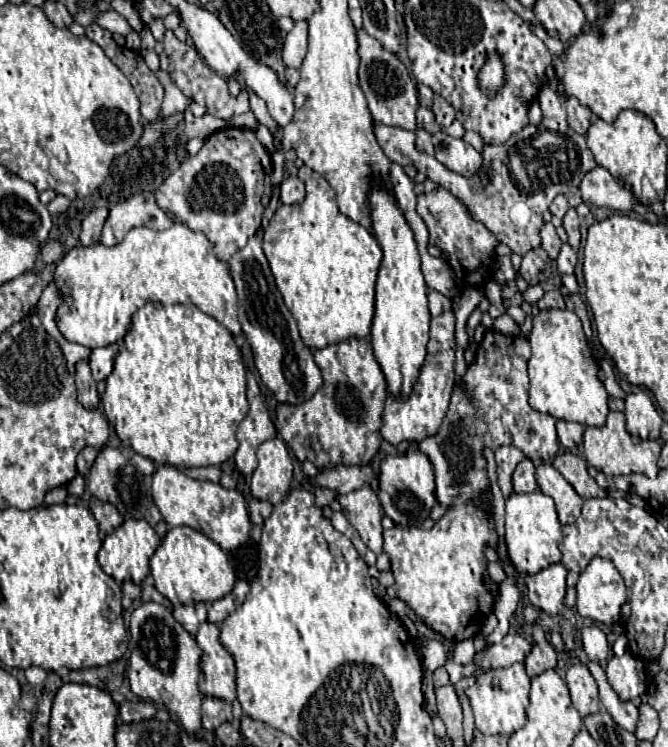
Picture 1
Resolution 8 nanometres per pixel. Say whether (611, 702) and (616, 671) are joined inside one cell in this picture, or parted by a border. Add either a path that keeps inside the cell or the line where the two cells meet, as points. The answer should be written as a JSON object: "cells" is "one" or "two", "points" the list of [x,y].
{"cells":"two","points":[[604,666],[607,679],[609,680],[611,687],[615,690],[615,693],[617,693],[617,695],[623,701],[632,700]]}

